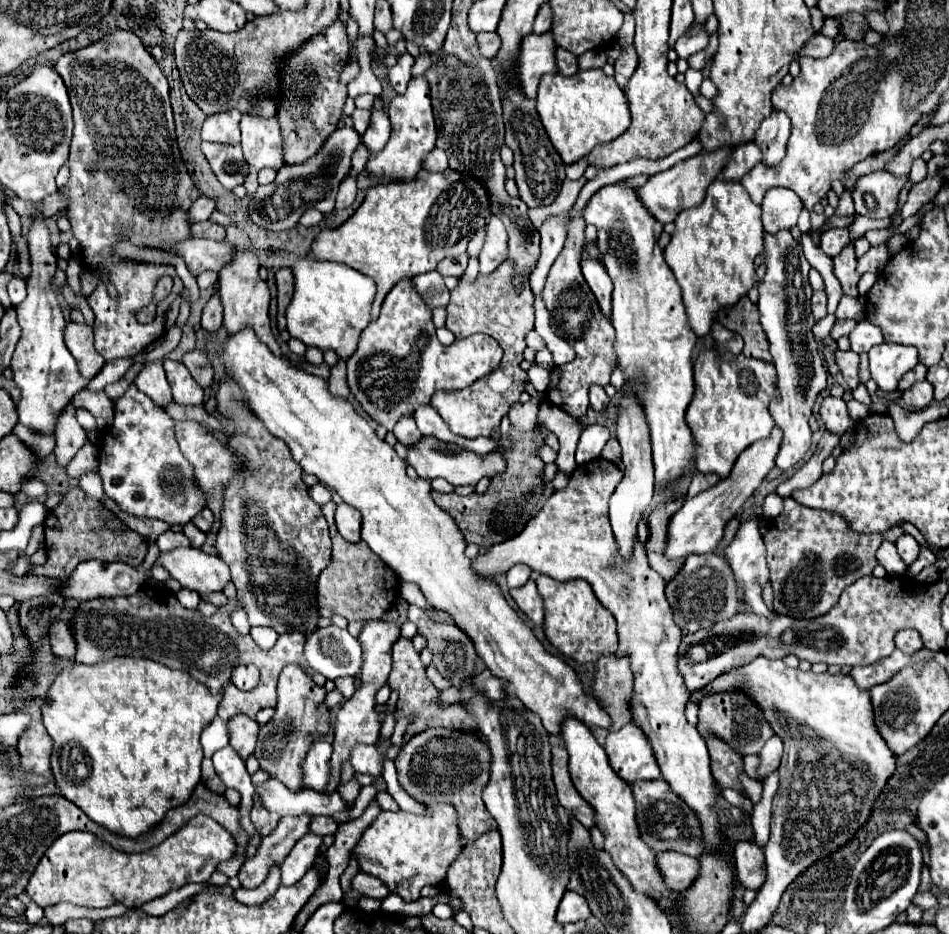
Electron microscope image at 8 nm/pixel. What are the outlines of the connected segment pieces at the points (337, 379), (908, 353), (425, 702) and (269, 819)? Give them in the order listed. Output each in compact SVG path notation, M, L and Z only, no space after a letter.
M339 360L337 366L331 368L331 376L329 376L329 392L333 396L339 398L349 398L349 388L347 388L347 380L345 380L345 360Z
M883 342L869 350L871 378L881 390L897 390L899 380L917 364L917 350L913 346Z
M399 638L393 646L393 670L387 678L387 686L399 694L395 720L399 720L403 716L413 716L411 724L407 726L407 730L403 734L405 742L411 740L415 734L423 732L425 728L451 728L451 730L467 730L467 732L471 730L473 734L477 734L479 740L485 742L485 736L481 734L475 718L465 710L465 706L461 706L459 702L449 704L449 706L439 702L439 690L429 682L429 678L425 674L425 666L419 658L419 652L413 648L413 642L409 638Z
M257 796L253 798L253 810L251 810L249 818L251 818L251 822L253 822L253 826L255 826L255 830L257 830L259 836L271 834L271 832L275 830L277 822L279 822L279 816L277 816L275 812L269 812L269 810L261 804L261 800L259 800Z

